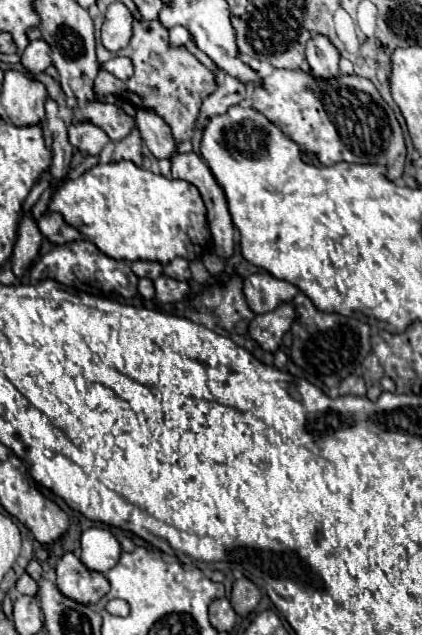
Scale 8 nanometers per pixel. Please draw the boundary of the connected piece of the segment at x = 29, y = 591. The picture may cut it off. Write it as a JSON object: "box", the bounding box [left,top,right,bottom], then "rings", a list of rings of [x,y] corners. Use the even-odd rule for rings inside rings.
{"box":[16,573,38,595],"rings":[[[24,573],[24,575],[16,581],[16,589],[18,589],[22,595],[36,595],[36,593],[38,593],[38,585],[36,585],[36,581],[34,581],[28,573]]]}

